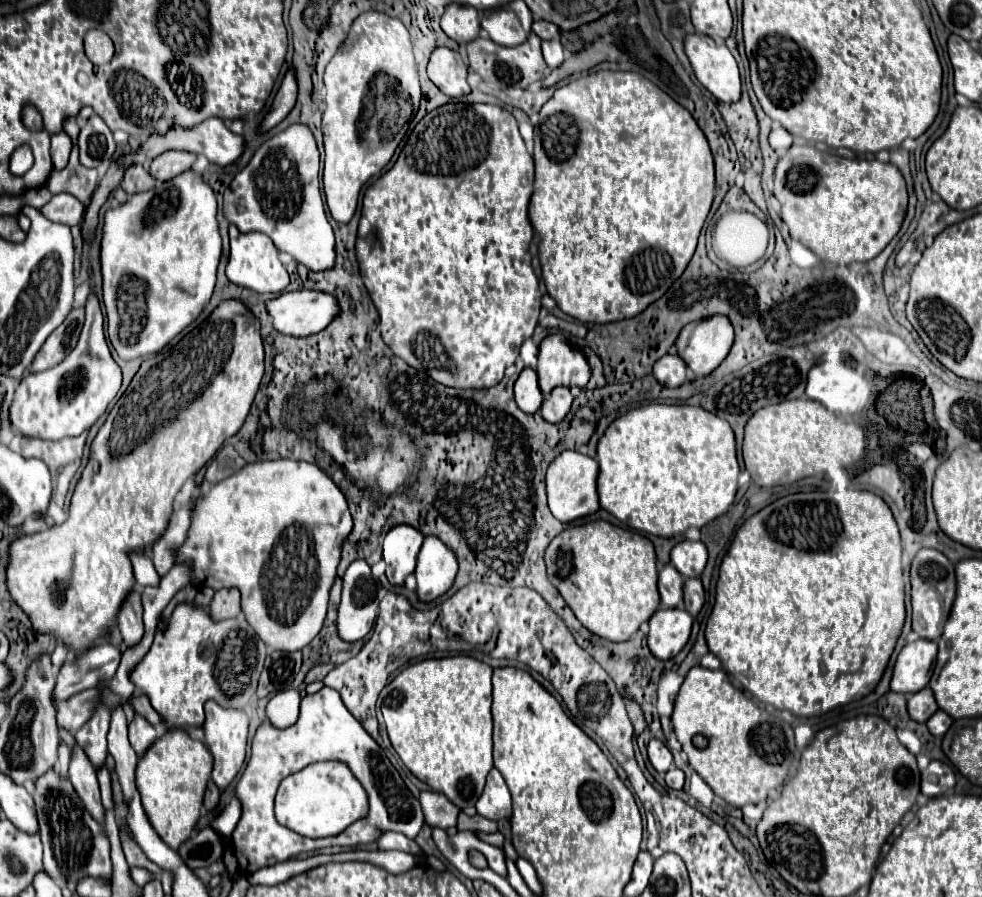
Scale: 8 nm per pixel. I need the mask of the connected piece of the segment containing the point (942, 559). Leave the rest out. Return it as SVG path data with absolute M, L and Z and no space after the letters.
M921 548L911 564L911 604L913 604L913 630L927 640L939 640L945 620L949 618L955 600L955 564L935 548Z

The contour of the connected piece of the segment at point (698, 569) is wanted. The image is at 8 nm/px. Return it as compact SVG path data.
M683 540L671 550L671 562L683 576L699 578L707 564L707 548L701 540Z

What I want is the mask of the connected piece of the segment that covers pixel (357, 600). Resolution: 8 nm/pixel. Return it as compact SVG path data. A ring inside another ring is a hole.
M355 560L343 576L343 596L339 604L337 630L345 642L361 640L377 618L379 582L371 576L365 560Z

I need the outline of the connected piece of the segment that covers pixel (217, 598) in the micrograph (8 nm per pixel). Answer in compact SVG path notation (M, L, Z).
M221 588L215 592L211 600L211 616L213 620L225 620L239 616L241 612L241 594L237 588Z

